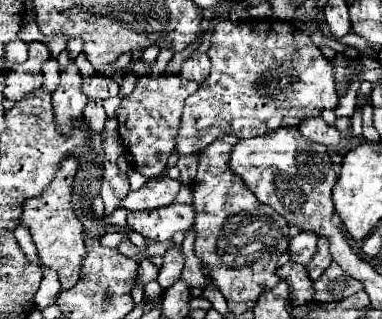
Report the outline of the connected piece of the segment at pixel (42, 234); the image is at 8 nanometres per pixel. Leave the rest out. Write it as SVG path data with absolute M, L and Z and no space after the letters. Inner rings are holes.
M68 156L60 164L60 170L58 170L56 178L52 180L52 184L48 186L48 190L42 196L30 198L24 202L22 216L20 216L20 222L24 226L28 226L32 240L38 248L40 264L58 272L62 288L74 288L76 286L76 282L80 278L82 260L86 256L84 226L72 208L72 188L74 188L74 176L78 172L78 164L80 164L80 160L76 156Z

